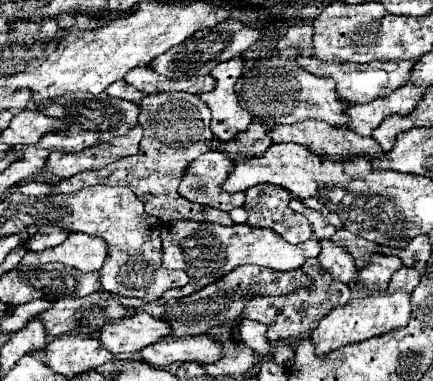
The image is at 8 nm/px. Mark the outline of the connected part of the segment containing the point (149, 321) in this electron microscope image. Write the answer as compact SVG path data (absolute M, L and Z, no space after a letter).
M145 311L135 313L135 317L125 317L107 323L101 329L101 341L113 355L141 351L143 347L169 335L171 335L169 323L155 319Z

